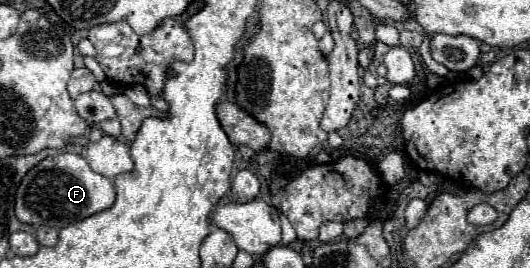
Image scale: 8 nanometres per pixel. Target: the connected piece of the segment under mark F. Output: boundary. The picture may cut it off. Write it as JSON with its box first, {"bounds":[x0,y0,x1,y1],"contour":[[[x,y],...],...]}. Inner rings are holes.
{"bounds":[16,153,116,229],"contour":[[[60,153],[56,157],[42,159],[20,181],[16,191],[16,217],[22,223],[50,225],[54,229],[62,229],[112,207],[114,201],[116,191],[112,179],[94,173],[82,155]]]}

